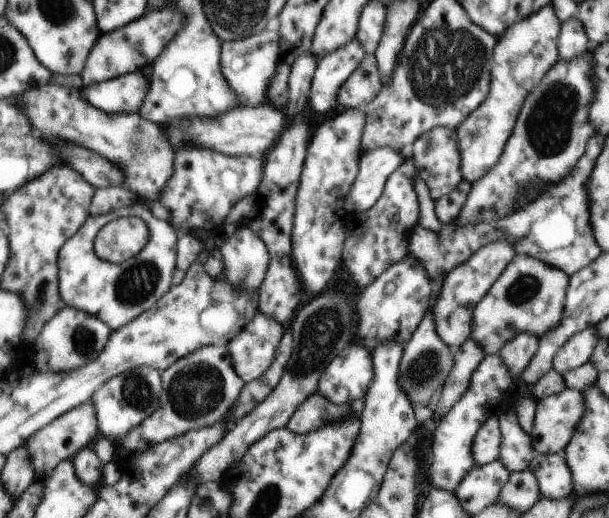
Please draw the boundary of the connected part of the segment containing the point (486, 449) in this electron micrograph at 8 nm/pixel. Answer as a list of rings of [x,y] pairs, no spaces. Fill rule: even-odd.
[[[491,416],[477,431],[472,454],[479,466],[491,464],[500,456],[502,435],[498,416]]]

